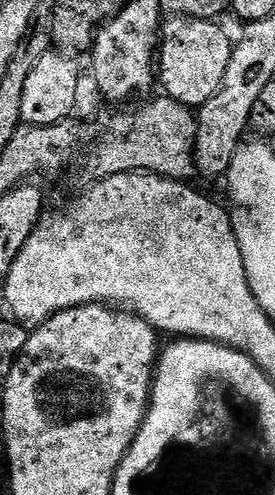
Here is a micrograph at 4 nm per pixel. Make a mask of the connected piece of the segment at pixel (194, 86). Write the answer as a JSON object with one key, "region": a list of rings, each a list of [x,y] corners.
{"region":[[[172,16],[162,24],[159,35],[159,50],[157,53],[157,69],[160,86],[164,87],[166,96],[175,99],[184,107],[198,109],[208,103],[216,95],[224,80],[225,70],[229,67],[232,57],[233,41],[231,37],[219,27],[220,24],[212,20],[189,18],[187,16]]]}

